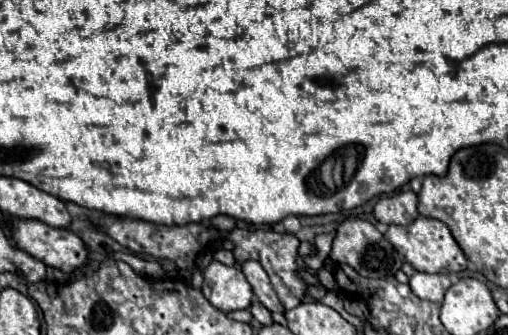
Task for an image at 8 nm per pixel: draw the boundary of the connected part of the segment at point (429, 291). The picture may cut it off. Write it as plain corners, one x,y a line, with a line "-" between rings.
415,273
411,277
409,285
411,285
413,293
419,299
427,299
427,301
433,301
433,303
441,303
441,297
445,295
445,289
449,289
449,285
451,285
451,279
445,273
435,273
435,275

